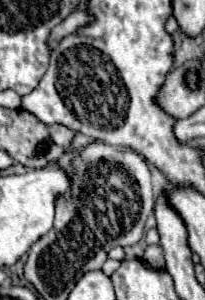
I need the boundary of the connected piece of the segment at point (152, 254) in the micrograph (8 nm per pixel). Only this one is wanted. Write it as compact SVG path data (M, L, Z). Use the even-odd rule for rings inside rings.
M153 244L153 246L147 246L145 254L143 254L145 262L153 268L165 268L165 260L163 260L163 250L159 244Z

